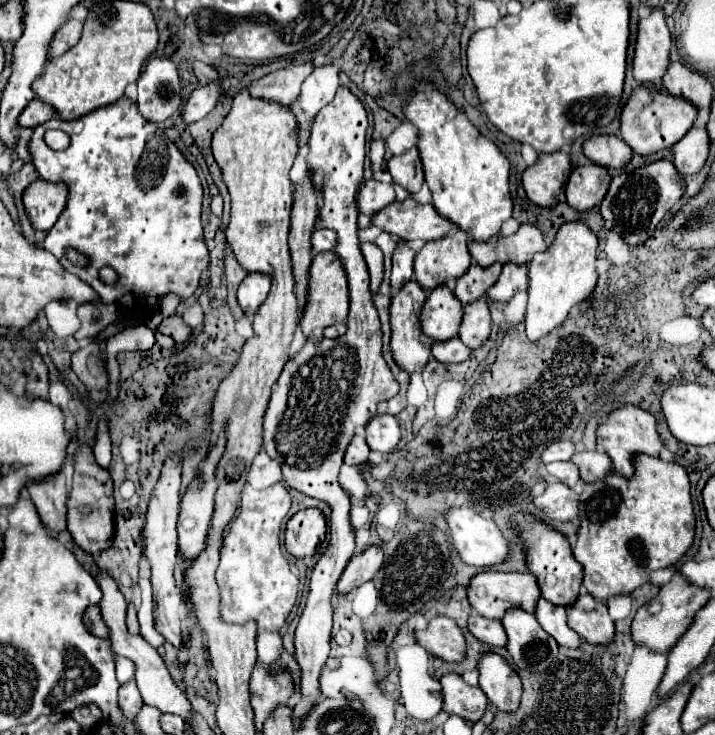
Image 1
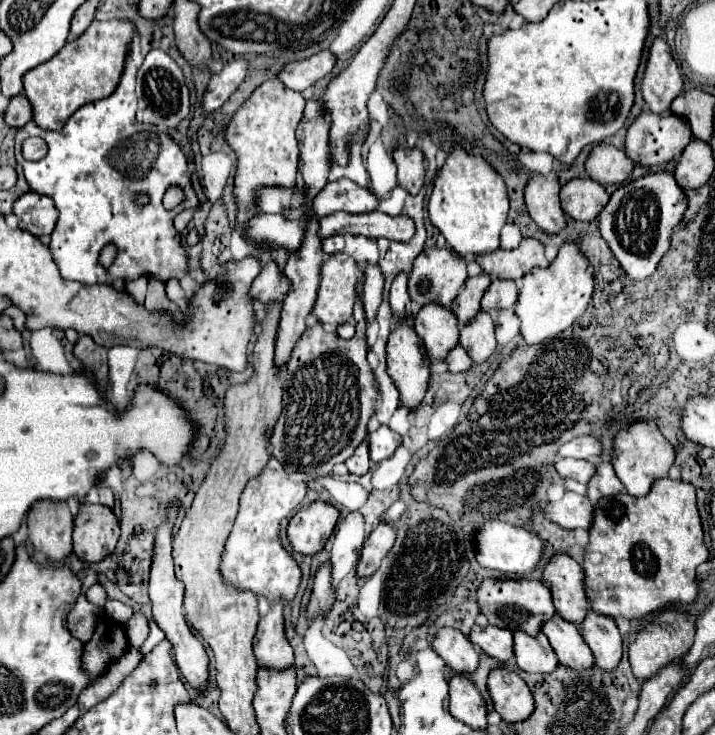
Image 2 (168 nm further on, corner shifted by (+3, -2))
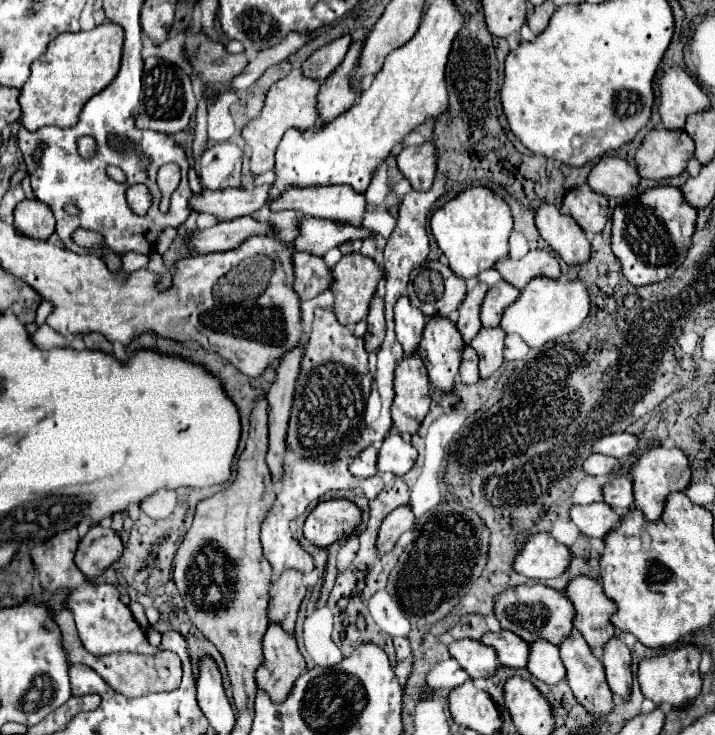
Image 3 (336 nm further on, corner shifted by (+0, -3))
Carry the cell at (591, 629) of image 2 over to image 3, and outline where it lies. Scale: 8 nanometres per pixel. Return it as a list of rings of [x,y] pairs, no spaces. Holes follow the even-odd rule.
[[[614,635],[604,645],[602,663],[604,663],[606,679],[608,679],[612,693],[626,699],[630,693],[630,687],[632,687],[632,669],[630,669],[632,657],[630,657],[630,649],[618,635]]]

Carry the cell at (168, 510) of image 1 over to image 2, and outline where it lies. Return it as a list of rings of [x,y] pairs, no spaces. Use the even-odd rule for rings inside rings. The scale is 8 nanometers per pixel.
[[[177,504],[169,510],[169,520],[167,524],[161,524],[157,530],[157,546],[155,546],[155,556],[153,556],[153,566],[151,566],[151,582],[149,582],[149,598],[153,602],[153,616],[159,628],[165,632],[167,640],[173,644],[173,656],[175,662],[179,664],[181,674],[189,682],[191,688],[203,690],[209,680],[209,656],[203,648],[203,644],[193,636],[191,628],[185,622],[183,616],[183,584],[175,578],[173,572],[173,560],[171,560],[171,528],[177,516]]]

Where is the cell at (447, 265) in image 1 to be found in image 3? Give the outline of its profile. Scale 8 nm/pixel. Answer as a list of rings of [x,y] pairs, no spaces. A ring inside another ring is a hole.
[[[426,261],[420,265],[422,267],[428,267],[428,269],[436,269],[442,273],[444,277],[444,295],[436,301],[436,303],[420,303],[416,301],[414,305],[424,313],[424,315],[450,315],[454,309],[458,309],[458,305],[462,303],[464,295],[466,295],[466,285],[464,285],[464,279],[460,279],[448,265],[442,265],[440,261]]]

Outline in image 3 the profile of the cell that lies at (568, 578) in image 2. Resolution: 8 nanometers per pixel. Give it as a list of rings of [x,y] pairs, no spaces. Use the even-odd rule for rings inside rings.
[[[588,575],[574,577],[564,593],[576,611],[572,621],[574,627],[582,633],[592,649],[602,649],[604,643],[614,635],[614,625],[610,623],[610,615],[616,611],[614,601],[608,599],[602,585]]]

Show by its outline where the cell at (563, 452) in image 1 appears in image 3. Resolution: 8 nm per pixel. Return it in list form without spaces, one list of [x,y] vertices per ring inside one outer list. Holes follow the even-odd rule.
[[[612,433],[612,435],[606,435],[604,439],[598,439],[592,445],[592,453],[622,459],[636,449],[636,441],[638,441],[638,437],[632,433]]]

